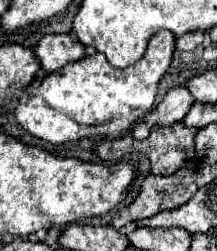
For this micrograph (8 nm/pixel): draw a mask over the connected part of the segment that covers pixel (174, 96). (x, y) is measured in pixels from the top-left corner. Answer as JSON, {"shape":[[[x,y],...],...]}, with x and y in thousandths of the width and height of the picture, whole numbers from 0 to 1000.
{"shape":[[[825,339],[825,347],[797,347],[779,355],[779,371],[751,386],[751,402],[714,426],[714,442],[677,450],[659,490],[631,490],[604,522],[604,538],[622,554],[668,554],[687,546],[687,522],[696,506],[714,498],[742,498],[742,506],[770,506],[770,498],[797,498],[806,482],[843,482],[843,466],[862,458],[871,426],[889,418],[889,386],[880,371]]]}

